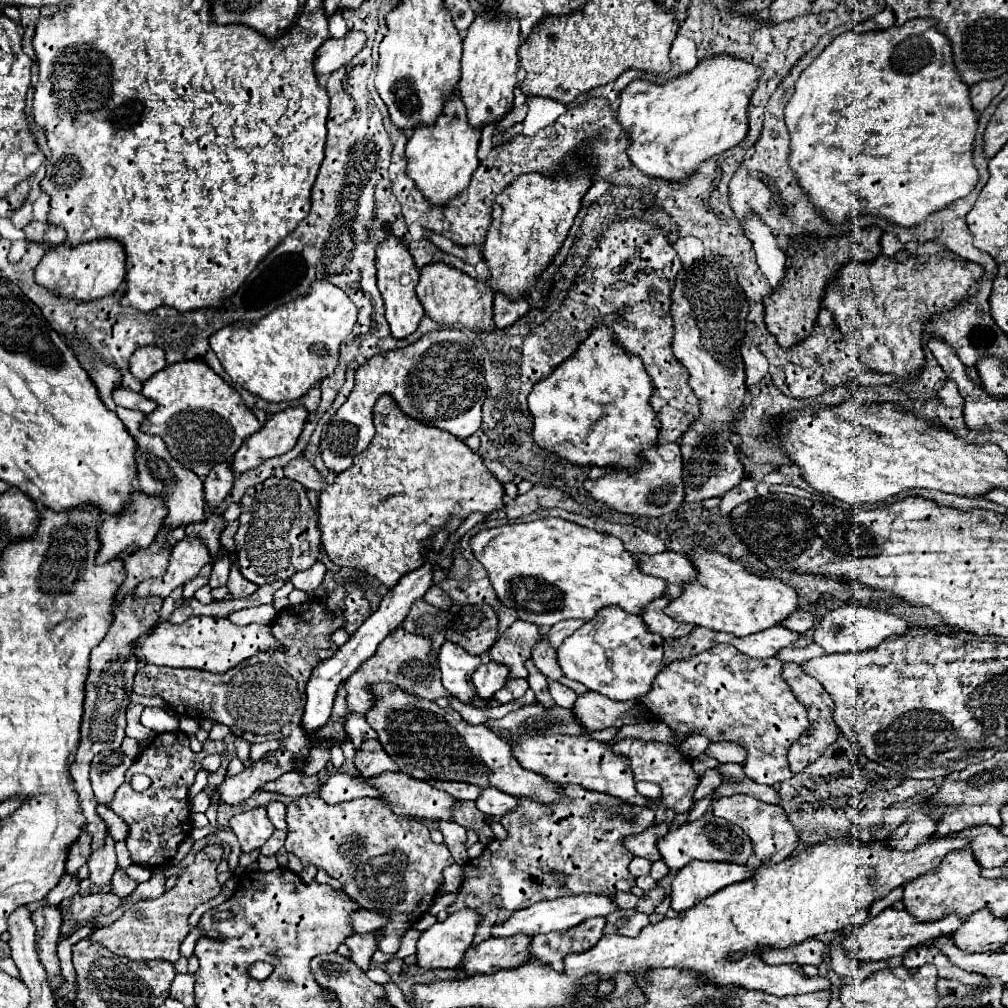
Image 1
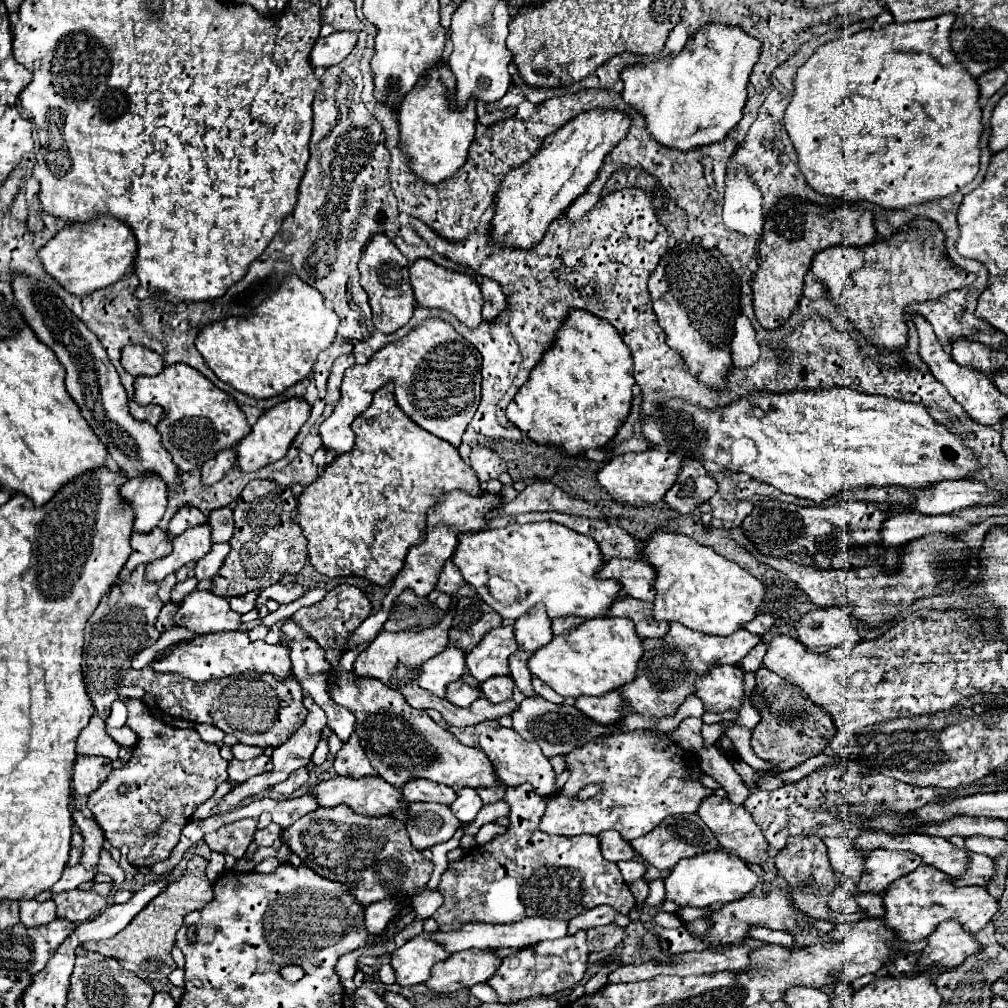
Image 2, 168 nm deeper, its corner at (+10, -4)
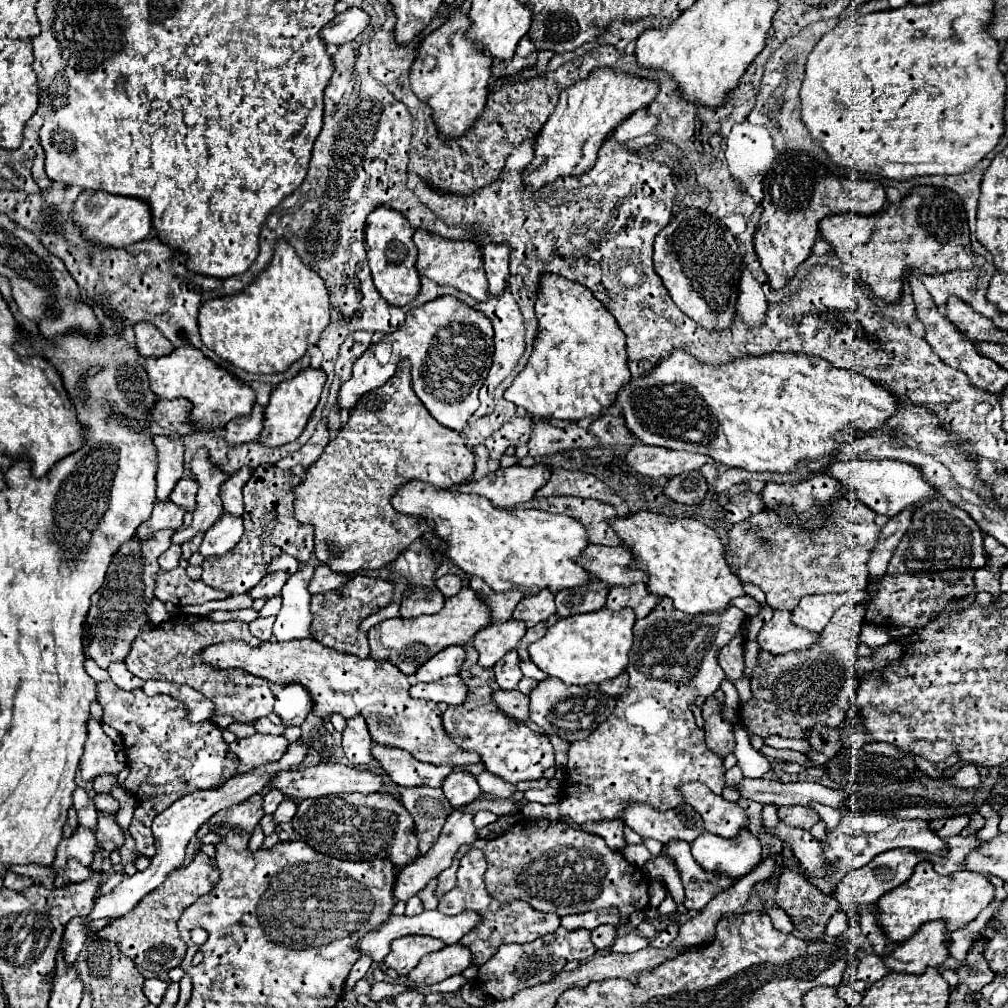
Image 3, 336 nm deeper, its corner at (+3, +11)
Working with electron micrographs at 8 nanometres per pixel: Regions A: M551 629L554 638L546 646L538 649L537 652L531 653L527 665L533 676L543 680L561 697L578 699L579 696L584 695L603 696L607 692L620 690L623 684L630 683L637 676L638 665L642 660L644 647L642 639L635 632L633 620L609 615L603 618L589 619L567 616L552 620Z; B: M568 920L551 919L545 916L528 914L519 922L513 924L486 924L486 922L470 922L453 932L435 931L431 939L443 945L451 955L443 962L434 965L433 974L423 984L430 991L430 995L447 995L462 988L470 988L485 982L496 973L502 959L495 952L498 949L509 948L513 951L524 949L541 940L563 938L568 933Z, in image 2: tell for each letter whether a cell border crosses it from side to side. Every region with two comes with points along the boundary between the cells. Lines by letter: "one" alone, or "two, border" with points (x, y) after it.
A: two, border (585, 621), (569, 628), (554, 635)
B: two, border (494, 951), (490, 948), (469, 948), (451, 953)

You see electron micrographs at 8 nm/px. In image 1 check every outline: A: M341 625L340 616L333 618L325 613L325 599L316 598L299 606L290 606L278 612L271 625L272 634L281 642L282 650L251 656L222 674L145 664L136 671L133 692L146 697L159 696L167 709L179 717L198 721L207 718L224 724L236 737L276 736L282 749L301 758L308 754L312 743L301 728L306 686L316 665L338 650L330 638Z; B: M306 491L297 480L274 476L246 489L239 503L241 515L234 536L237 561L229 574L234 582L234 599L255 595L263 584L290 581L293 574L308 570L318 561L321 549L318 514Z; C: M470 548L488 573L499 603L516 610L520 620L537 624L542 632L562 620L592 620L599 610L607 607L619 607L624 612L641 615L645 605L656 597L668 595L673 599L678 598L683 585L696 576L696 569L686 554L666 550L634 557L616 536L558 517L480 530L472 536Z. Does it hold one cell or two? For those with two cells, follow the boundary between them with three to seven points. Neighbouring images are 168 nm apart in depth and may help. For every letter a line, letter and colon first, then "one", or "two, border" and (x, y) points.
A: one
B: two, border (236, 565), (239, 572), (246, 579), (258, 586)
C: two, border (637, 557), (637, 567), (643, 573), (660, 577), (664, 581), (663, 592), (665, 594)

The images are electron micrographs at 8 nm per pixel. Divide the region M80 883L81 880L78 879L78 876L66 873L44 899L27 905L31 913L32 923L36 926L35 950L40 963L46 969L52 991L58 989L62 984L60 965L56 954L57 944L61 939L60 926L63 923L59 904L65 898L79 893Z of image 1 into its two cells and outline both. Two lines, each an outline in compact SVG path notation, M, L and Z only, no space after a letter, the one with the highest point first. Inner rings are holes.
M66 873L60 882L58 882L58 885L52 888L44 899L31 902L31 904L27 905L27 908L32 913L36 909L43 908L44 906L57 906L65 898L70 898L75 896L76 893L79 893L80 883L81 880L78 879L78 876Z
M59 905L44 906L31 913L35 930L35 950L40 963L46 969L47 979L52 991L58 989L61 984L60 965L57 961L56 948L61 939L60 926L62 926L62 914Z

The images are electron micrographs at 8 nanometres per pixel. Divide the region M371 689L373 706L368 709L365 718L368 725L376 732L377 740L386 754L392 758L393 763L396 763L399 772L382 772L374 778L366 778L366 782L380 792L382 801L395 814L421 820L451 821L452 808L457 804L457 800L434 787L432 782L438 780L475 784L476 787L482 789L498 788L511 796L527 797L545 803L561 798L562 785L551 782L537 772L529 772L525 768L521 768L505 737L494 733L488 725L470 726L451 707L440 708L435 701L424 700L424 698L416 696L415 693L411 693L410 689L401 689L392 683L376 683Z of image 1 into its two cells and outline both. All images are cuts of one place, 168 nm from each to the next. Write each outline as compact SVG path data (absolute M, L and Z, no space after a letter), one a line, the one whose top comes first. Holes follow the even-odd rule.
M376 683L371 687L373 692L373 706L368 709L365 718L368 725L377 734L377 740L382 748L396 763L397 769L416 780L432 783L438 780L452 781L452 783L475 784L479 788L498 788L505 794L515 797L527 797L539 802L553 802L562 796L562 785L551 782L537 772L529 772L520 767L520 763L512 754L505 737L494 733L488 725L467 724L460 714L451 707L440 708L435 701L424 700L411 693L395 687L392 683Z
M382 772L374 778L366 778L366 782L380 792L380 798L392 812L401 816L411 816L421 820L451 821L452 808L457 800L448 793L438 790L432 783L413 779L404 772Z

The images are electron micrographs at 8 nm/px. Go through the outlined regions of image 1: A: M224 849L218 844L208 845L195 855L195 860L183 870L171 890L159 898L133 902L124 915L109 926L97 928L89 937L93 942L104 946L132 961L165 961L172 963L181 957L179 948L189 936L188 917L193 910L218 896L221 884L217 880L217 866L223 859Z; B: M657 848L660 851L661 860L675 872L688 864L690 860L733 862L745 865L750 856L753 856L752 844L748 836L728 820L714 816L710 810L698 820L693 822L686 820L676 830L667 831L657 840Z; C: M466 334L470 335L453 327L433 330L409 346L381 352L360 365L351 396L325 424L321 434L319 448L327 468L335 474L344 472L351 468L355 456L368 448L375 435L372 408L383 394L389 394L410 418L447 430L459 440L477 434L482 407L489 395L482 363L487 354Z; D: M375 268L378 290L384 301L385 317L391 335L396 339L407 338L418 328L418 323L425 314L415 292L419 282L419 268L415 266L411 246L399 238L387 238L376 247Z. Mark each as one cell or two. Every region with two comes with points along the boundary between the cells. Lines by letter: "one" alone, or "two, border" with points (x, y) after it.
A: one
B: one
C: one
D: one

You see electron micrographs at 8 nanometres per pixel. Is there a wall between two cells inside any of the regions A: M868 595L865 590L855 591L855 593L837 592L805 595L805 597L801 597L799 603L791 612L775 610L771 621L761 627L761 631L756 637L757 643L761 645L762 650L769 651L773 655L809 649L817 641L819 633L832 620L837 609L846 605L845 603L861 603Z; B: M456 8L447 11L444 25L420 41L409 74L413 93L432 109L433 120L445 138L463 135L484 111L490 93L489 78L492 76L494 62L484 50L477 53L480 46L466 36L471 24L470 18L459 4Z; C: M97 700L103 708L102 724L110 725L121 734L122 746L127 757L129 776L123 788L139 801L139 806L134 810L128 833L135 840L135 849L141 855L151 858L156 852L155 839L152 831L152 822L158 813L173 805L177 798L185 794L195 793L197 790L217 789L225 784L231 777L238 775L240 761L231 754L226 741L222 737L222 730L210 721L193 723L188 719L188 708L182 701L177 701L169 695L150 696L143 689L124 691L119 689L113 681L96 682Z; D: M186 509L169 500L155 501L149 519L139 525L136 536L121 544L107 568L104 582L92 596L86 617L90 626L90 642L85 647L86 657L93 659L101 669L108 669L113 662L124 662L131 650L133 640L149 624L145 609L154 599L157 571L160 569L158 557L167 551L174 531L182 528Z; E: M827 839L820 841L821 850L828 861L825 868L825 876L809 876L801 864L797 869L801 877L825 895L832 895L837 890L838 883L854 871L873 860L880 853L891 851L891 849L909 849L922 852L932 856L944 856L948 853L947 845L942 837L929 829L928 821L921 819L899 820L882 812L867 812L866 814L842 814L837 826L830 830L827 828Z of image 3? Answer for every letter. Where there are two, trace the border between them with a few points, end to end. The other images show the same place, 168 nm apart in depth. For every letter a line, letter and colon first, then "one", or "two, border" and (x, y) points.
A: two, border (790, 612), (791, 620), (795, 624), (818, 634)
B: one
C: one
D: two, border (173, 531), (160, 528), (149, 538), (142, 540), (136, 535)
E: one

